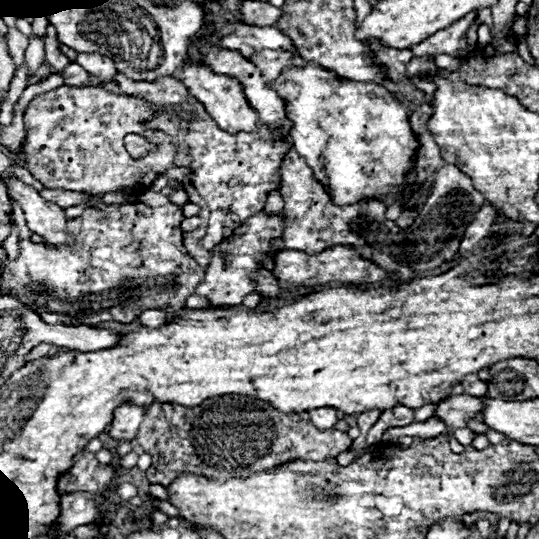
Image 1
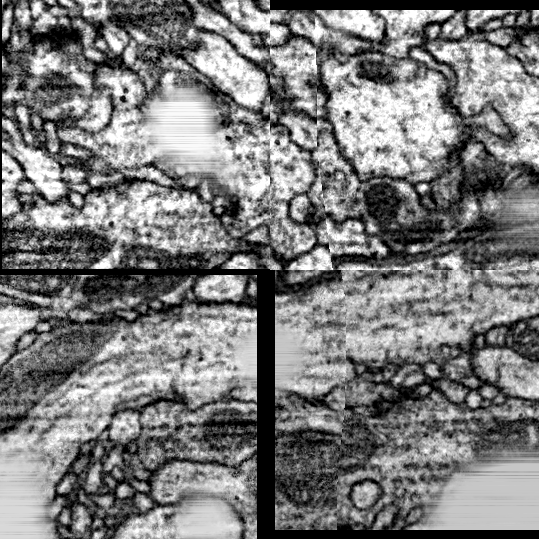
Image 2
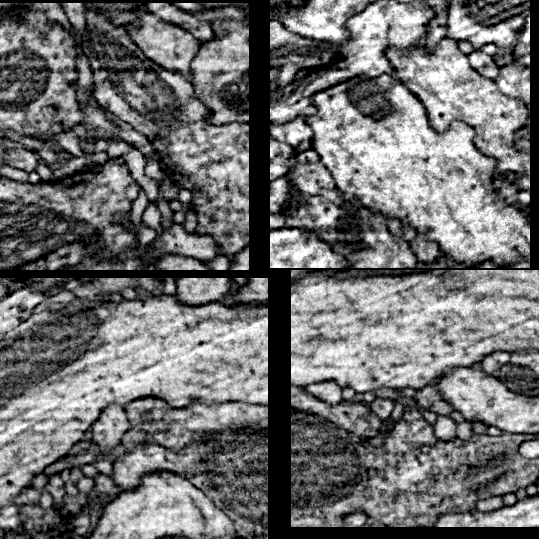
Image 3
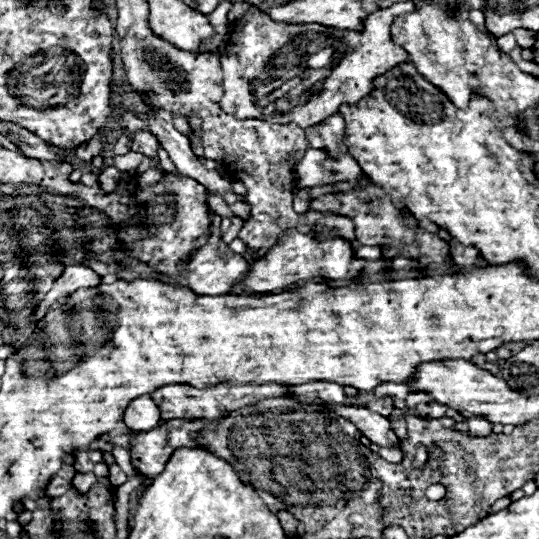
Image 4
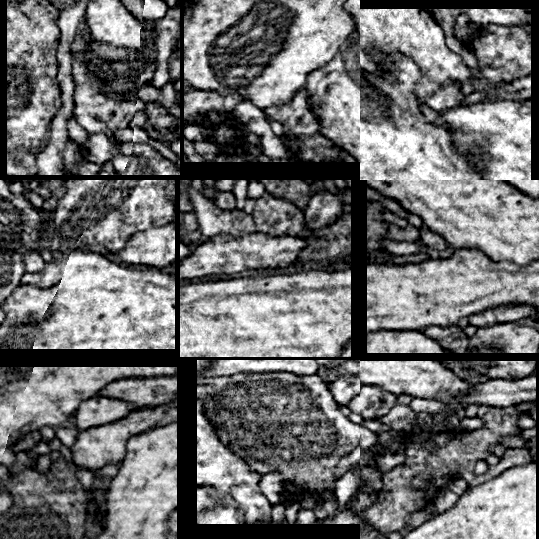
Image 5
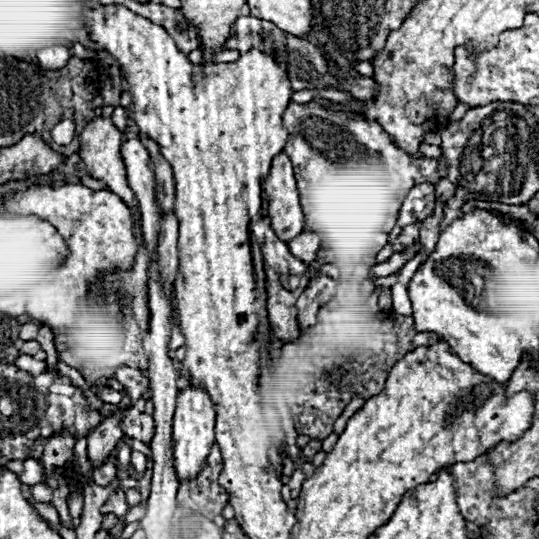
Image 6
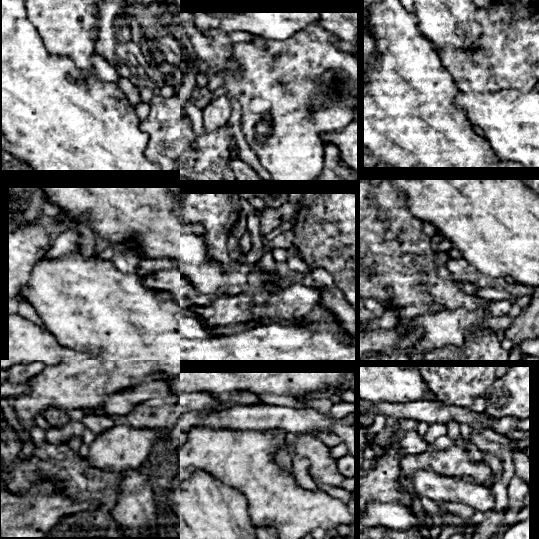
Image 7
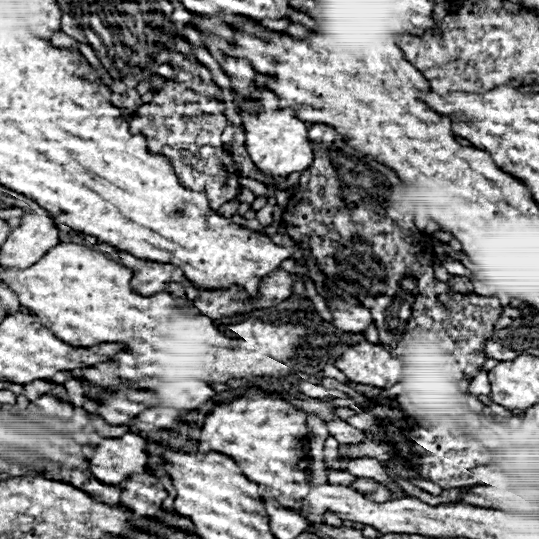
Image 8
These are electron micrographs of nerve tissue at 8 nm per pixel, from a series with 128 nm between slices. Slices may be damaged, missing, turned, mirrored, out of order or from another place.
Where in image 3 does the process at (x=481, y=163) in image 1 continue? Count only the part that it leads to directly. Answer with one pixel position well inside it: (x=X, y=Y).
(x=443, y=80)

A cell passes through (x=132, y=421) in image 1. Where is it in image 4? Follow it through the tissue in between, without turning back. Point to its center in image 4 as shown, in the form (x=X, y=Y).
(x=142, y=416)

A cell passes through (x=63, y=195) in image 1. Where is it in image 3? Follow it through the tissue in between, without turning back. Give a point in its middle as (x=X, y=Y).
(x=22, y=159)

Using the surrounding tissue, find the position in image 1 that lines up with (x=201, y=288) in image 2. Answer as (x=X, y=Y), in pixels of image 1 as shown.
(x=197, y=296)

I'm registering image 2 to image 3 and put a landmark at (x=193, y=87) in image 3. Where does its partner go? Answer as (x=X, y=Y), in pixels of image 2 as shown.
(x=230, y=92)

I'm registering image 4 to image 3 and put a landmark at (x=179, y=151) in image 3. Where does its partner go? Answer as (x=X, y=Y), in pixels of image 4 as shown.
(x=218, y=142)

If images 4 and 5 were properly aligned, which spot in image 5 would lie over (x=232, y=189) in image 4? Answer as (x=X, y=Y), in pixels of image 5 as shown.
(x=193, y=157)

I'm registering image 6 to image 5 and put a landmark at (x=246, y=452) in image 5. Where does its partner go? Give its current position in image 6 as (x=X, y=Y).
(x=79, y=286)

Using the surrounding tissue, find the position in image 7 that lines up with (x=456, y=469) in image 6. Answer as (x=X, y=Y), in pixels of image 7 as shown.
(x=473, y=101)

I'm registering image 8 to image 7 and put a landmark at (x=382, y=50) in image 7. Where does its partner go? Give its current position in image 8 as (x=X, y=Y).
(x=366, y=57)

